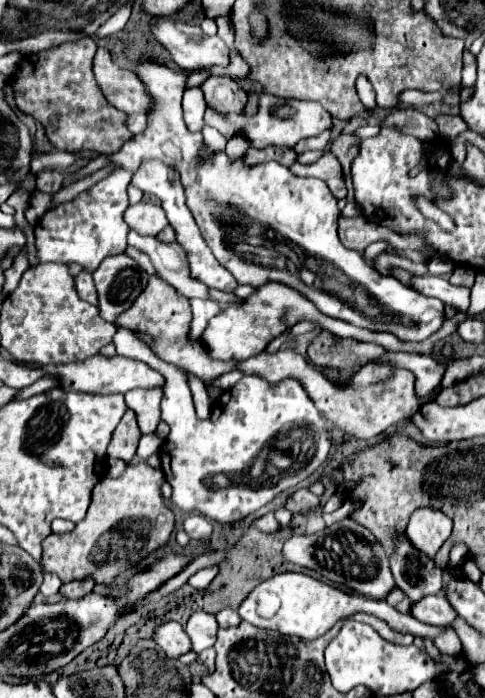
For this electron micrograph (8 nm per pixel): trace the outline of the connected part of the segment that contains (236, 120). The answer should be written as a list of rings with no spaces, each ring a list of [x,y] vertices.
[[[260,94],[260,110],[252,118],[248,118],[244,114],[222,116],[222,114],[214,112],[212,108],[208,108],[204,120],[206,120],[206,124],[210,124],[216,130],[220,130],[226,138],[230,138],[238,130],[244,130],[244,134],[250,138],[254,148],[266,148],[268,144],[274,144],[274,146],[296,146],[298,140],[310,138],[310,136],[318,136],[324,130],[332,128],[332,116],[320,106],[320,102],[284,100],[284,98],[276,98],[276,96],[270,96],[270,94]]]

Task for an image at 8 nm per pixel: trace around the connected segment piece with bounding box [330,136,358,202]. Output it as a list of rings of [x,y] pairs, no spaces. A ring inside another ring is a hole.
[[[338,136],[332,146],[330,152],[338,158],[338,162],[342,164],[342,172],[346,178],[346,188],[348,188],[348,202],[354,200],[354,188],[352,188],[352,178],[350,178],[350,164],[354,160],[354,156],[358,154],[358,140],[354,136]]]

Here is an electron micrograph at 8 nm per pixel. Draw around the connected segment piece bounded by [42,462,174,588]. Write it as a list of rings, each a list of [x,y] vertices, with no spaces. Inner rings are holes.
[[[144,462],[130,464],[120,478],[102,478],[92,490],[92,502],[90,502],[86,518],[82,522],[78,522],[72,532],[50,534],[42,542],[42,568],[44,568],[44,572],[56,574],[64,584],[92,576],[92,580],[98,586],[112,588],[114,578],[136,564],[136,554],[140,556],[140,562],[142,562],[144,558],[148,558],[148,554],[166,546],[170,540],[170,534],[174,530],[174,512],[160,496],[162,482],[164,482],[164,472],[152,468]]]

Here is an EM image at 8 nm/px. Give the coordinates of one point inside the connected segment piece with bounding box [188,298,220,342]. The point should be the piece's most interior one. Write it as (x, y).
(202, 310)

